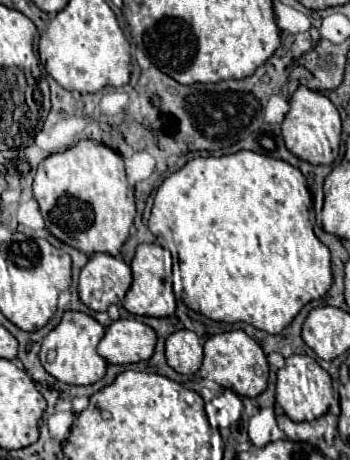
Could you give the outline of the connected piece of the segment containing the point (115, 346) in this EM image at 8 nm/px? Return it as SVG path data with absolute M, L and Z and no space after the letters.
M117 320L101 338L97 352L109 364L131 364L149 360L155 350L155 330L139 320Z

